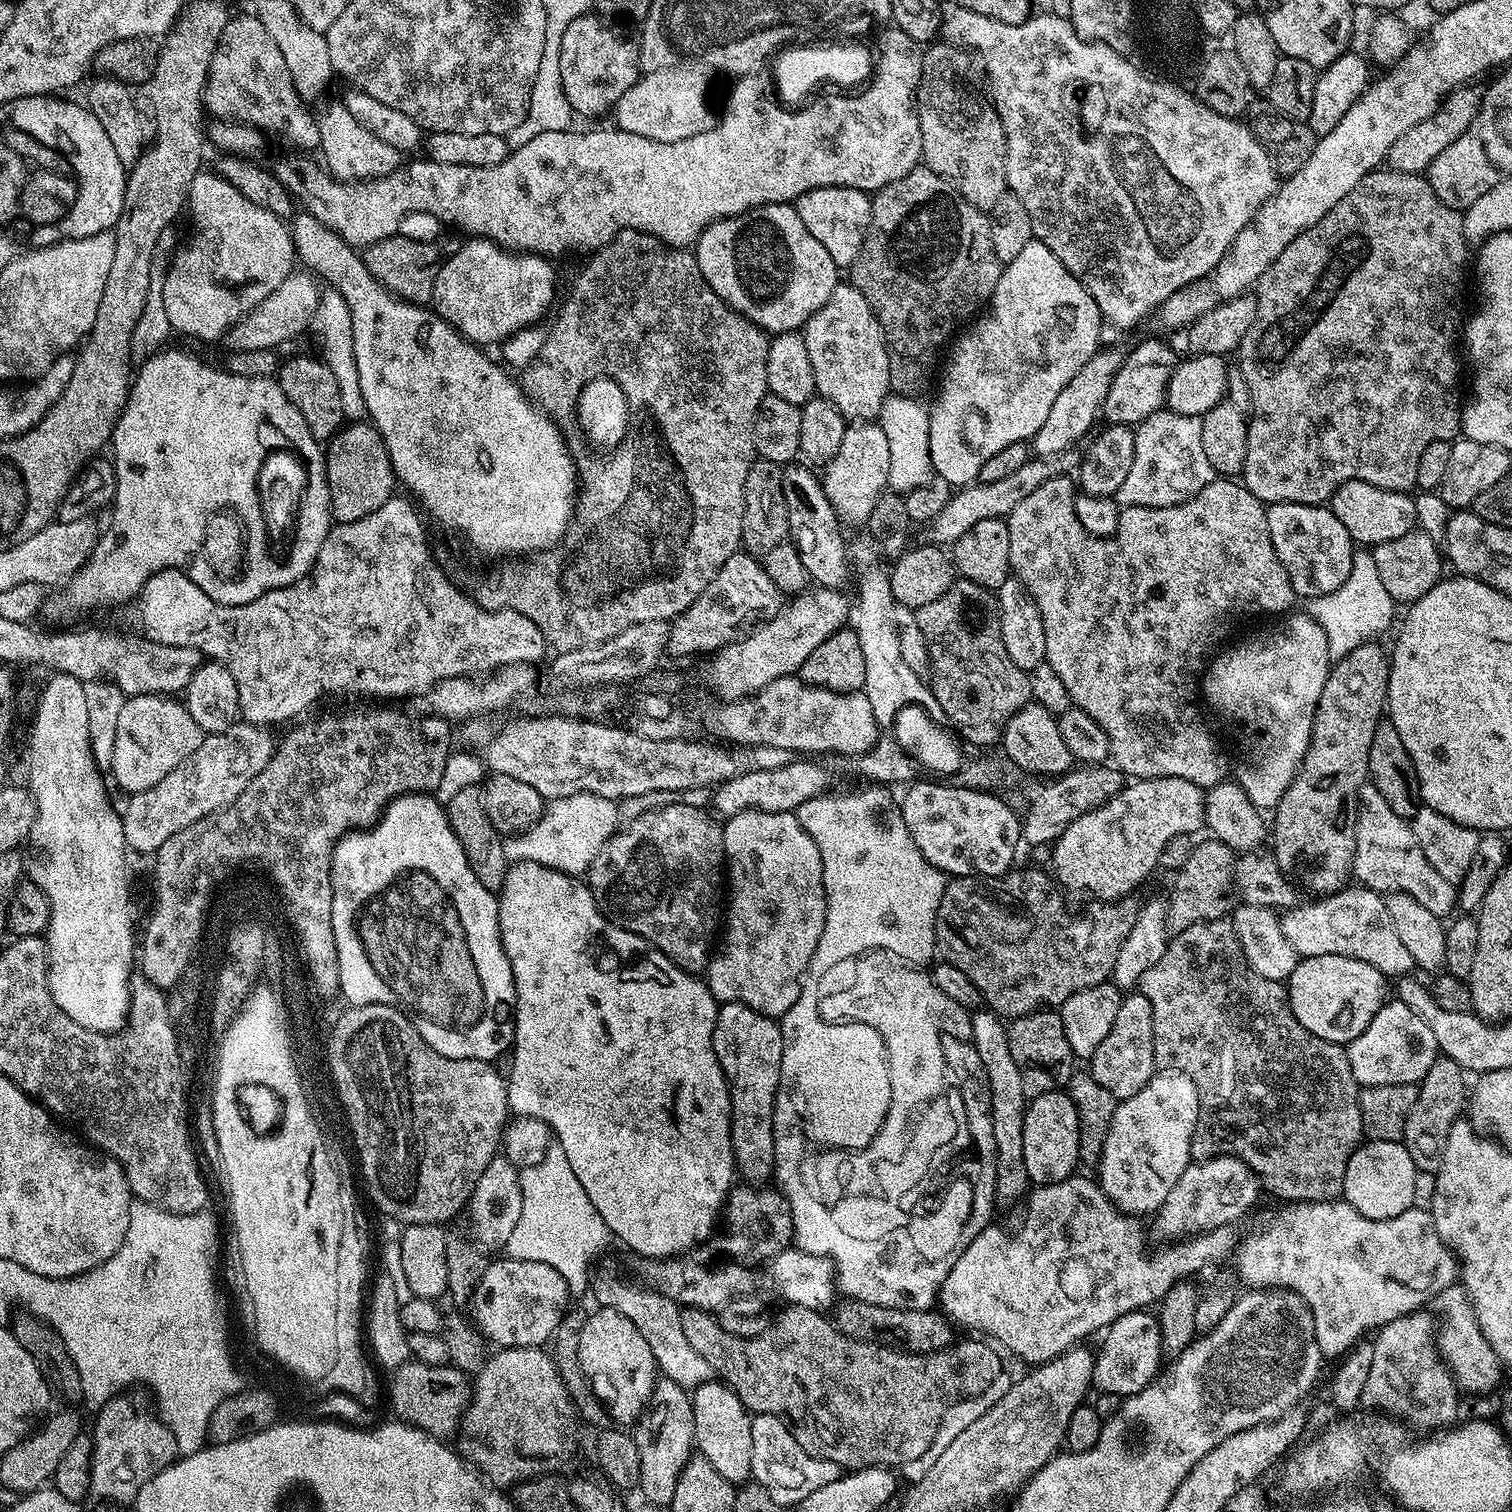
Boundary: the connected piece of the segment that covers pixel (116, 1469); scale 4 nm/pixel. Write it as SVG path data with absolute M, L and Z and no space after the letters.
M125 1390L106 1401L95 1413L92 1437L92 1469L89 1493L100 1500L131 1505L136 1495L162 1470L178 1459L174 1434L160 1419L147 1391Z

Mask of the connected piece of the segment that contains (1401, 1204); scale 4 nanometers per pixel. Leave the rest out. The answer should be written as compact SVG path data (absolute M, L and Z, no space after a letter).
M1368 1140L1354 1150L1346 1166L1342 1199L1366 1218L1398 1218L1398 1214L1417 1203L1416 1179L1418 1173L1414 1161L1410 1158L1410 1150L1406 1150L1403 1142L1395 1150L1389 1150L1388 1140Z

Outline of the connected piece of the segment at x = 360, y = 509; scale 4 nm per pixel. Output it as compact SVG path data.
M370 422L345 423L340 431L327 441L324 469L330 490L332 519L336 524L358 522L358 518L366 518L366 514L374 514L374 510L378 510L378 506L382 506L382 502L392 497L398 488L398 481L392 469L390 454L386 450L382 434Z

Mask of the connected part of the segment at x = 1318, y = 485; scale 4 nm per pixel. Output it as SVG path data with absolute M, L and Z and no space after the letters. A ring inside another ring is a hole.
M1375 170L1372 171L1321 221L1316 225L1310 226L1304 232L1298 234L1296 238L1287 246L1282 254L1275 258L1273 264L1264 274L1254 287L1254 295L1256 298L1256 313L1254 314L1254 322L1250 326L1250 330L1246 330L1246 334L1242 338L1238 349L1238 365L1242 372L1242 377L1246 380L1249 387L1250 398L1252 399L1252 409L1250 411L1250 419L1248 422L1248 449L1246 450L1246 462L1244 463L1244 471L1242 473L1242 483L1244 487L1250 490L1250 494L1254 494L1254 498L1258 498L1260 503L1267 506L1270 504L1318 504L1327 505L1334 493L1338 490L1338 486L1342 486L1351 480L1361 480L1362 482L1370 482L1370 486L1378 486L1385 488L1391 492L1411 493L1416 488L1416 475L1418 474L1418 458L1422 458L1422 450L1426 450L1426 446L1430 446L1430 442L1438 442L1446 440L1455 441L1461 435L1460 430L1460 414L1462 411L1462 396L1460 400L1460 364L1456 361L1456 344L1458 348L1458 337L1462 332L1462 316L1460 320L1460 287L1464 284L1464 263L1469 263L1470 245L1464 236L1464 217L1461 209L1446 206L1438 198L1438 194L1434 194L1434 190L1430 186L1430 182L1423 175L1415 172L1393 172L1391 170Z

